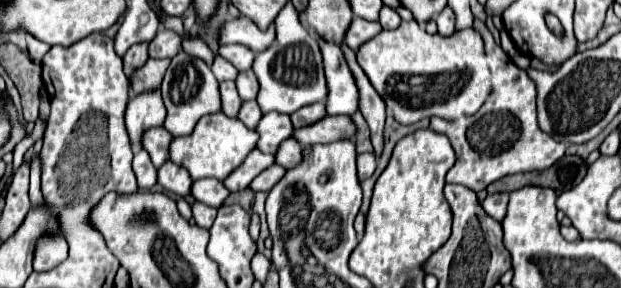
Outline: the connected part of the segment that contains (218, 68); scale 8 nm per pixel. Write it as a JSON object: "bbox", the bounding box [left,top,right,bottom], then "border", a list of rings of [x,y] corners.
{"bbox":[211,56,239,82],"border":[[[215,56],[213,64],[211,64],[211,70],[213,70],[213,74],[215,74],[215,78],[219,82],[223,82],[223,80],[235,80],[235,76],[239,74],[237,68],[231,62],[223,60],[221,56]]]}

